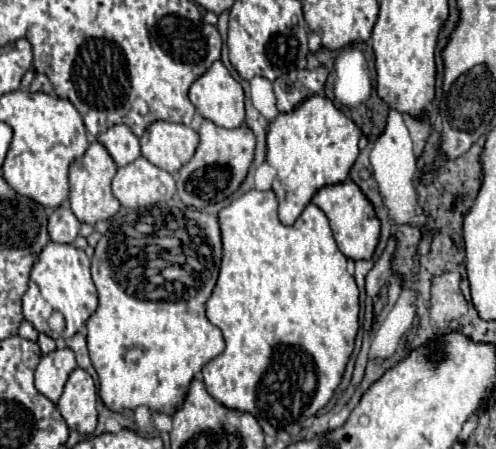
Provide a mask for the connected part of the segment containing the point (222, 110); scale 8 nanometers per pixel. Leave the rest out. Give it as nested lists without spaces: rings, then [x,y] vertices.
[[[214,62],[212,68],[192,84],[190,100],[202,118],[222,128],[240,128],[244,122],[244,90],[222,62]]]

